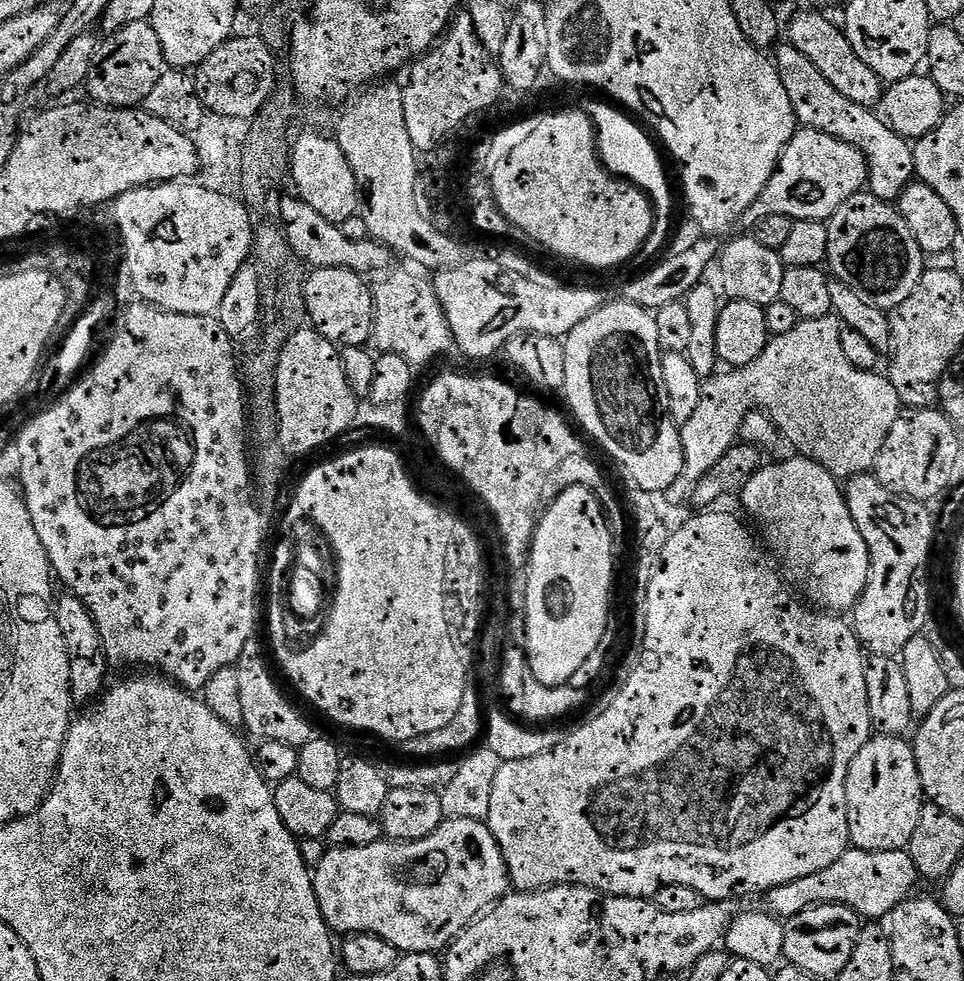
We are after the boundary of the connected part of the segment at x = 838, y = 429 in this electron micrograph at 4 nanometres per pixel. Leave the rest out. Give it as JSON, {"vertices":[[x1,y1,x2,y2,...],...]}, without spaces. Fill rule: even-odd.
{"vertices":[[835,314,817,320,801,320,790,334,771,337,766,350,762,350,754,362,705,379,698,408,680,428,684,465,679,479,668,488,666,499,672,504,687,505,694,485,737,443,746,414,757,410,768,415,776,424,776,431,796,447,793,449,799,455,818,462,837,480,847,482,854,476,871,473,887,435,898,421,902,405,887,375,880,373,879,376,879,371,863,372,858,366,850,366,842,350,841,331,842,321]]}

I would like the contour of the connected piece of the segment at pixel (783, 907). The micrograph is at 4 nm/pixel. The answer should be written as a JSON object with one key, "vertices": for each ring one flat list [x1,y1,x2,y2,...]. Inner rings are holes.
{"vertices":[[849,847,842,858,834,862,834,866,818,870,818,874,806,874,806,878,771,888,766,894,766,900,769,910,781,918,797,916,802,914,802,910,813,908,816,904,841,904,853,908,865,921,880,922,883,916,884,919,891,917,892,911,917,891,916,880,920,879,920,871,908,857,907,851,871,852]]}

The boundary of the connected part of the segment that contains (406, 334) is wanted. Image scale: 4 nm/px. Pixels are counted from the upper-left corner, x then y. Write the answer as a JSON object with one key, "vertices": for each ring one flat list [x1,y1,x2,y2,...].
{"vertices":[[395,272,373,289,375,324,371,343,379,353,396,353,413,366,426,364,453,347,449,322,429,281,410,272]]}

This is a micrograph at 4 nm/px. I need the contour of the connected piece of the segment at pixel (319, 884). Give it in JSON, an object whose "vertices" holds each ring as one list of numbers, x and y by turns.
{"vertices":[[447,817,443,823,438,826,437,830,432,831,429,835,422,837,422,839,418,840,409,840,409,841,397,841,397,840,389,840,386,838,380,839,378,843,371,843,370,846,360,846,360,847,338,847,327,849,327,853,314,864,312,873,313,873,313,884,315,886,315,896,318,898,319,909,322,910,322,914,324,915,324,919,328,921,333,933,340,934,340,932,344,932,343,934,363,934,365,936,382,936,384,940,389,940,391,945,395,948,399,948,403,953,410,952,431,952,433,954,439,953,443,951,449,944,449,937,446,938,446,934,449,932,450,924,452,924,453,933,459,934,464,931,465,928,471,927,473,921,479,919,479,916,488,911,489,908,492,907,493,904,498,900,503,900,505,896,509,895,510,892,510,881,508,878,508,867,506,866,506,862,504,861,504,855,502,854,502,850,498,846,498,842,494,838,494,834,490,829,488,829,487,823,483,819,466,819,466,818,449,818]]}

